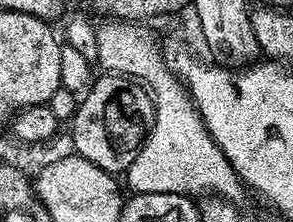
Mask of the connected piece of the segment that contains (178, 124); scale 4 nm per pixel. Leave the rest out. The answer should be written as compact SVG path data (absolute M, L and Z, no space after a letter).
M106 21L96 30L96 63L101 70L124 75L144 84L154 100L154 121L143 147L138 150L124 179L133 194L176 193L191 197L219 195L235 205L242 204L247 190L231 162L208 133L194 100L164 57L159 41L144 23Z

